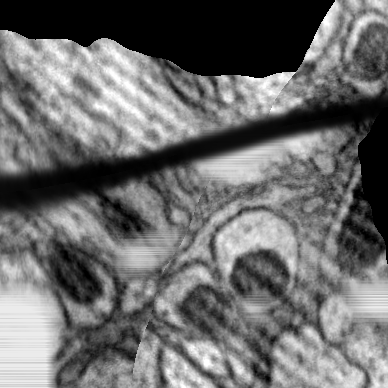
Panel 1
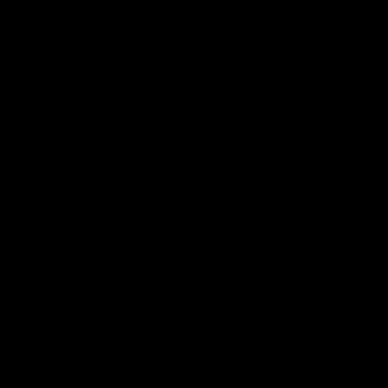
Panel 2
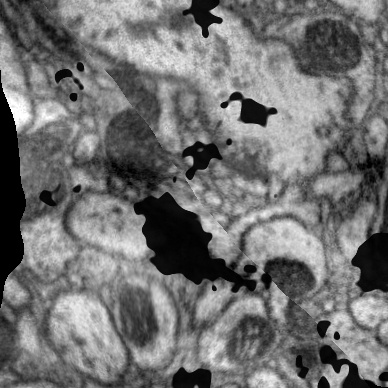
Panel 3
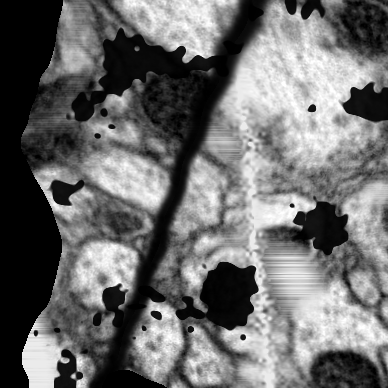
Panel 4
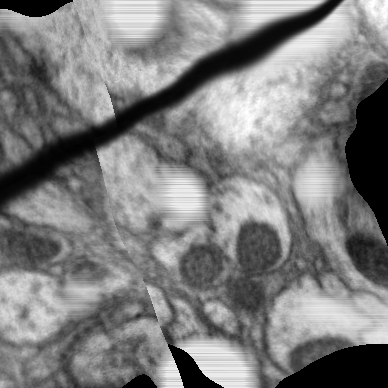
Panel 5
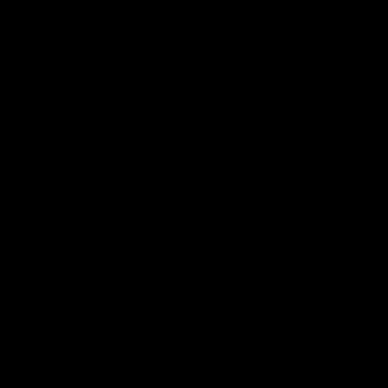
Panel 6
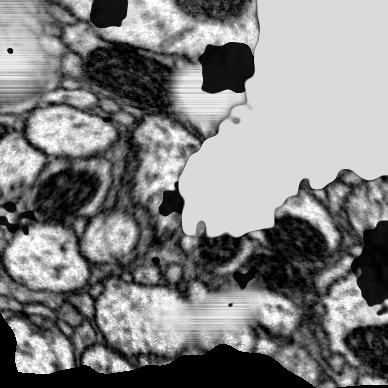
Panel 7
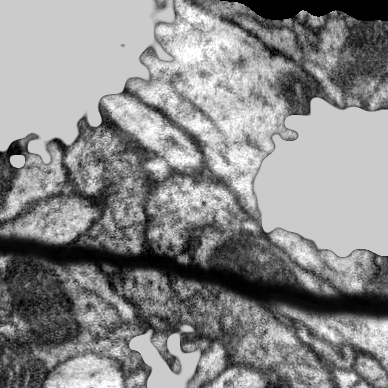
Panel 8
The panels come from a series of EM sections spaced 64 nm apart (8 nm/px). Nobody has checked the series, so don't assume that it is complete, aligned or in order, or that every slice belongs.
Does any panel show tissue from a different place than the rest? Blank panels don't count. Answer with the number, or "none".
8

